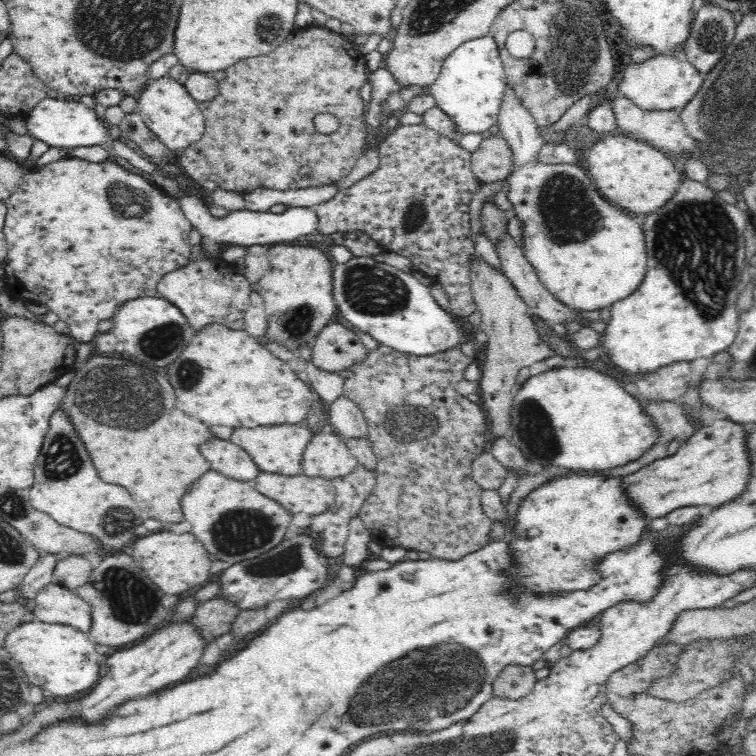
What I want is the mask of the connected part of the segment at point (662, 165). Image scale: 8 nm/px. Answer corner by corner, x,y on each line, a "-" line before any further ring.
622,131
602,134
601,139
591,146
588,150
588,156
584,156
584,158
586,158
584,160
585,169
590,178
594,178
600,194
604,198
608,198
610,202
614,202
614,204
618,204
630,212
636,212
636,214
652,214
654,210
662,208
674,196
674,192
678,190
678,186
685,179
664,153
643,141
628,137

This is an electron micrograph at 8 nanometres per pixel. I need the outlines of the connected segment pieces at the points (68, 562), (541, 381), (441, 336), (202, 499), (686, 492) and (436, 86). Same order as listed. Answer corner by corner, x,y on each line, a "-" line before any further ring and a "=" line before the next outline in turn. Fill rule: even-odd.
61,555
54,568
54,583
68,590
76,590
91,580
90,561
82,555
=
558,368
558,370
546,371
529,377
514,392
514,400
512,400
512,412
510,412
510,426
508,430
508,438
514,443
527,458
532,461
538,461
540,464
551,466
556,465
560,468
568,468
568,470
601,470
604,468
616,468
624,466
637,458
643,456
644,452
651,449
651,446
657,441
658,431
649,414
644,413
643,403
636,397
630,395
622,385
614,378
604,376
596,370
590,368
=
353,256
347,263
334,262
333,266
334,296
338,313
358,330
370,334
380,345
416,356
430,356
460,346
458,324
448,310
440,308
428,286
419,282
412,272
404,272
384,262
374,261
370,256
=
214,470
192,484
184,494
182,510
192,526
192,535
210,554
231,565
276,549
284,541
293,517
280,503
258,491
252,482
236,480
=
717,419
710,426
695,430
694,434
680,443
673,455
667,455
652,464
622,476
622,484
630,503
640,506
641,512
652,521
666,517
676,508
684,506
718,506
740,496
750,480
752,464
746,448
748,430
730,419
=
491,34
456,48
444,60
436,82
428,87
435,100
435,107
444,110
453,120
460,137
464,134
480,134
497,124
502,98
508,88
498,45

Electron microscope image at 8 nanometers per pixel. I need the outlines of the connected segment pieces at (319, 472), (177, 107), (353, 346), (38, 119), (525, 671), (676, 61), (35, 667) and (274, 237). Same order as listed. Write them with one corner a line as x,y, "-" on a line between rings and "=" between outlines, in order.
315,430
304,449
301,474
325,479
346,476
353,472
359,462
336,433
322,433
=
168,76
148,81
137,102
138,114
148,128
173,152
183,151
204,134
205,118
198,108
198,102
190,96
183,84
=
337,320
317,334
311,349
311,362
326,372
338,373
370,360
360,338
=
69,97
44,98
24,116
24,121
29,130
29,136
56,148
102,145
110,147
113,142
108,129
104,126
102,116
95,109
87,108
81,102
74,102
=
519,664
506,666
493,682
493,696
508,700
518,700
528,696
538,681
534,673
531,666
=
626,54
622,59
622,82
616,92
624,94
643,110
682,110
696,96
704,83
704,74
700,73
683,57
676,55
654,55
642,63
634,63
=
40,620
22,623
5,636
4,648
22,666
32,684
50,690
56,696
72,696
88,688
91,690
100,680
100,658
94,644
84,632
65,624
=
189,195
186,197
178,198
177,199
182,211
186,215
186,218
191,222
193,226
196,226
197,230
201,234
201,248
203,250
203,256
201,258
211,258
212,256
218,256
218,252
221,250
229,250
227,247
224,249
224,244
227,246
243,246
243,247
250,247
254,245
265,245
267,247
284,243
284,241
293,241
296,238
300,238
300,236
308,236
308,234
316,233
319,224
319,218
312,207
290,207
286,209
282,213
272,213
268,212
254,212
253,210
238,210
238,211
231,211
229,215
223,218
216,218
214,217
208,208
198,199
194,197
194,195

